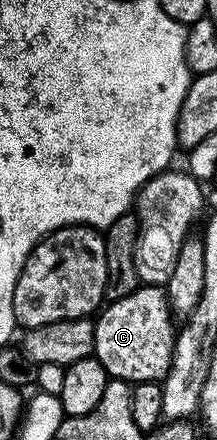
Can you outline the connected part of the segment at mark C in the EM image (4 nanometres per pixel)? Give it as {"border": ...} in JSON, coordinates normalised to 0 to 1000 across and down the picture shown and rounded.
{"border":[[[645,648],[594,673],[535,686],[498,684],[433,725],[429,811],[484,836],[498,861],[608,873],[747,868],[806,807],[811,752],[788,750],[788,730],[797,716],[756,652]]]}

